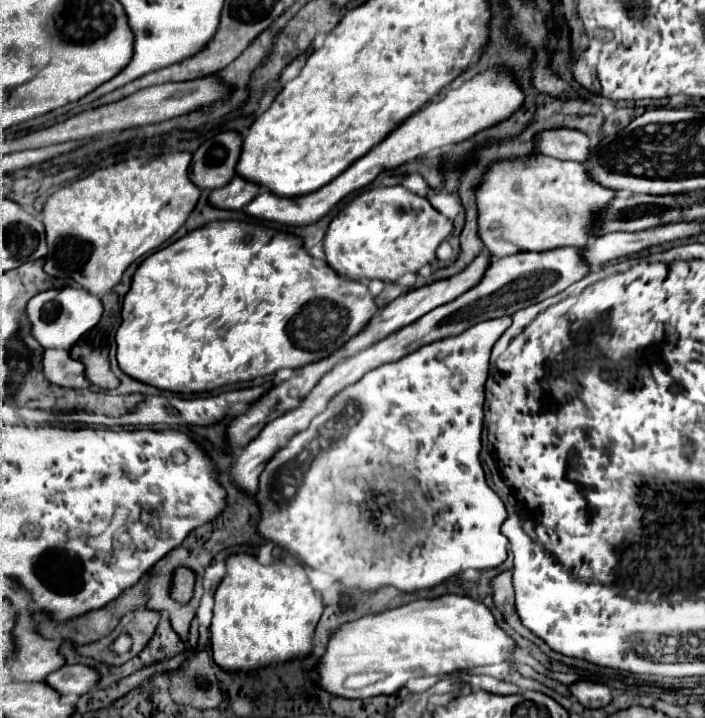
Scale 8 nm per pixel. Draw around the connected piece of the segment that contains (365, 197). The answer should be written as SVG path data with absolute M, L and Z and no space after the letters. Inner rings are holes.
M400 185L380 187L356 195L346 205L346 215L338 213L324 237L324 251L328 265L348 279L380 279L380 281L398 281L406 273L418 273L422 265L436 259L438 245L452 233L452 219L438 213L426 197L420 197Z

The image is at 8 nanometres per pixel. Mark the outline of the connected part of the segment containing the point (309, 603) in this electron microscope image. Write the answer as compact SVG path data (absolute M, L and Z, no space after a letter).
M248 553L230 555L214 601L210 641L214 661L222 669L256 669L312 651L312 633L322 615L322 599L312 589L304 565L286 565L282 559L262 565Z

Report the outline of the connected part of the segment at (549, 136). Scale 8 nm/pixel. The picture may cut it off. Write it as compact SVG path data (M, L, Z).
M574 129L542 131L536 137L536 149L556 159L572 159L578 163L588 163L590 159L590 139Z

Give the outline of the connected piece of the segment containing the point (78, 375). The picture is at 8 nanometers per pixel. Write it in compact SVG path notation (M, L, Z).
M46 349L44 351L44 375L50 383L60 387L82 387L84 365L70 357L68 351L62 349Z

